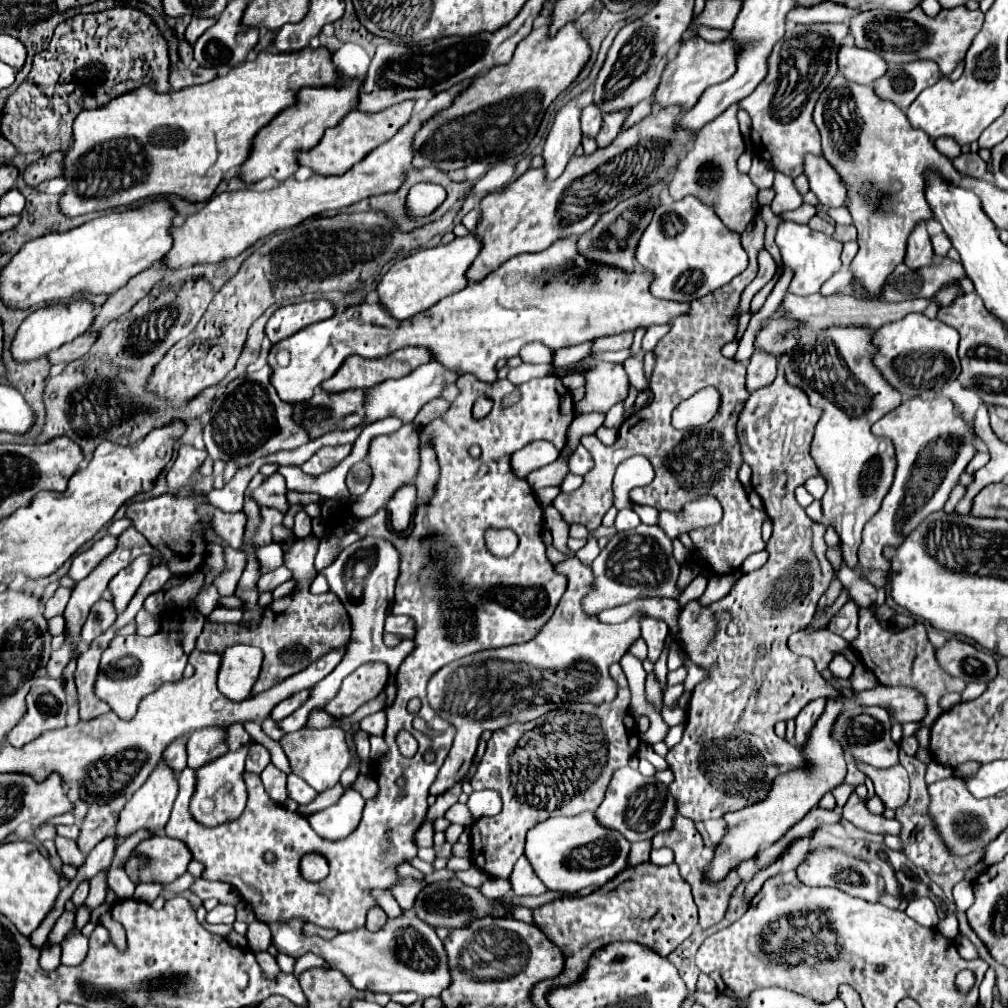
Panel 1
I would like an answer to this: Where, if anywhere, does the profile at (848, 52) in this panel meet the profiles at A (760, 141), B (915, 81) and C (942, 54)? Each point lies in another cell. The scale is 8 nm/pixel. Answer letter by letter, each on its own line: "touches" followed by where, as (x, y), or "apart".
A: touches (836, 59)
B: touches (881, 76)
C: touches (874, 52)

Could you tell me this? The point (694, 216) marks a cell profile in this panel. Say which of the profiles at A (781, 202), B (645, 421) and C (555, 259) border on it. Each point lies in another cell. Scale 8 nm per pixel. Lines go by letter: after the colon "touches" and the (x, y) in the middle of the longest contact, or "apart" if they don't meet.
A: apart
B: touches (734, 276)
C: touches (658, 296)

